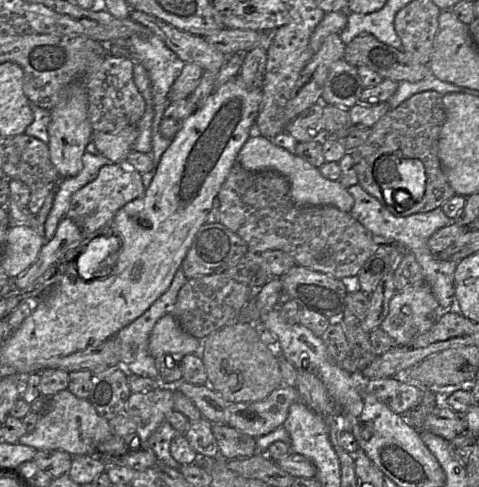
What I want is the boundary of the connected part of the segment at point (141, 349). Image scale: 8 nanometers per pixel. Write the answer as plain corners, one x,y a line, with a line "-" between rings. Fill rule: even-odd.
180,267
170,287
141,316
114,336
121,345
121,360
128,365
132,374
159,378
155,359
148,349
149,337
156,322
172,313
178,293
187,280

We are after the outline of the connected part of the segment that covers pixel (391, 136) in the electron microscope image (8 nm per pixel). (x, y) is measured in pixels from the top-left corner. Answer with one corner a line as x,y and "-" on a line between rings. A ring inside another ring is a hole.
433,90
416,93
389,110
371,128
365,142
348,151
353,158
358,184
396,216
406,217
441,207
455,195
438,156
438,141
445,122
443,96
-
399,190
410,194
406,204
397,203
395,194

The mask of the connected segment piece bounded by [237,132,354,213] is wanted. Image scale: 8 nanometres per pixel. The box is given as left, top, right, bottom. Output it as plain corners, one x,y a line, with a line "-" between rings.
256,132
248,138
241,148
237,156
237,163
248,171
272,169
284,175
290,183
290,196
293,202
299,206
330,205
349,213
354,205
354,198
338,180
332,181
325,178
319,169
308,161
279,147
271,139

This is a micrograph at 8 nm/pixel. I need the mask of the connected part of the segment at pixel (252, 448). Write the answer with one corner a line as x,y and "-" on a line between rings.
214,424
213,434
220,450
220,456
223,459
250,458
257,453
255,438
238,431
228,424

